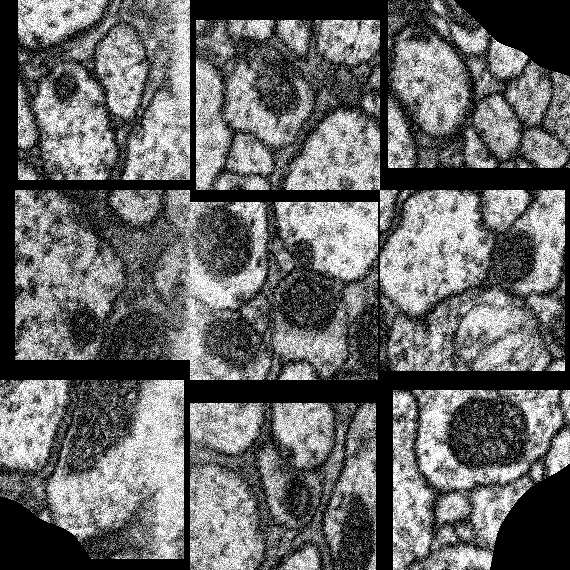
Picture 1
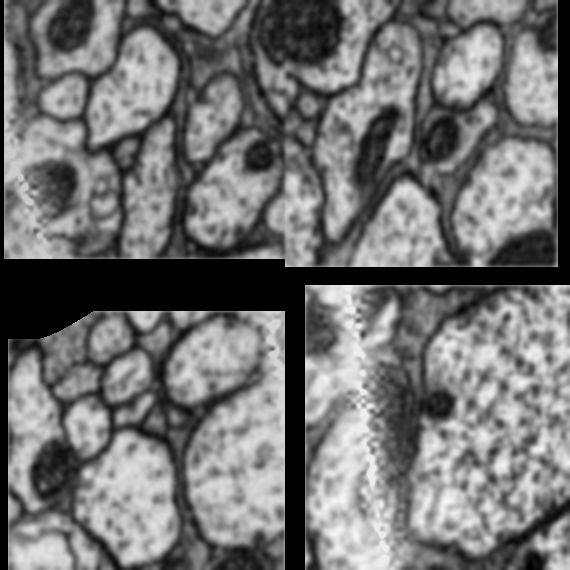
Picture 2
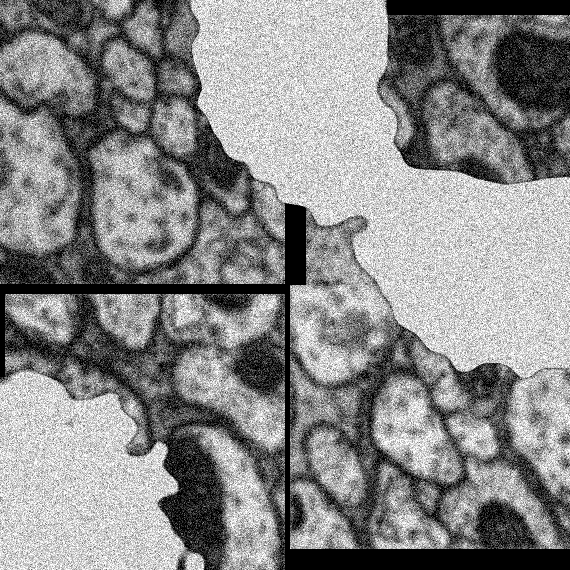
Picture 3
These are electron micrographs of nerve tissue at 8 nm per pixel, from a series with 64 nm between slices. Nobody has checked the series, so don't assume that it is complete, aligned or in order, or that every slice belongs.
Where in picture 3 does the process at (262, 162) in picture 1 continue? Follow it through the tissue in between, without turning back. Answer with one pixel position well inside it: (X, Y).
(474, 437)

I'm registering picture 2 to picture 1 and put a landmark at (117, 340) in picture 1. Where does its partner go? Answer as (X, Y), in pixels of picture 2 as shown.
(401, 407)

